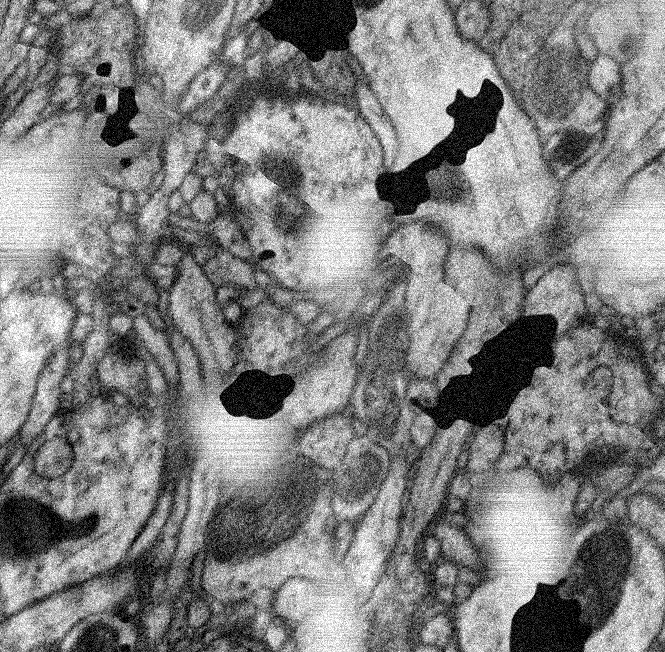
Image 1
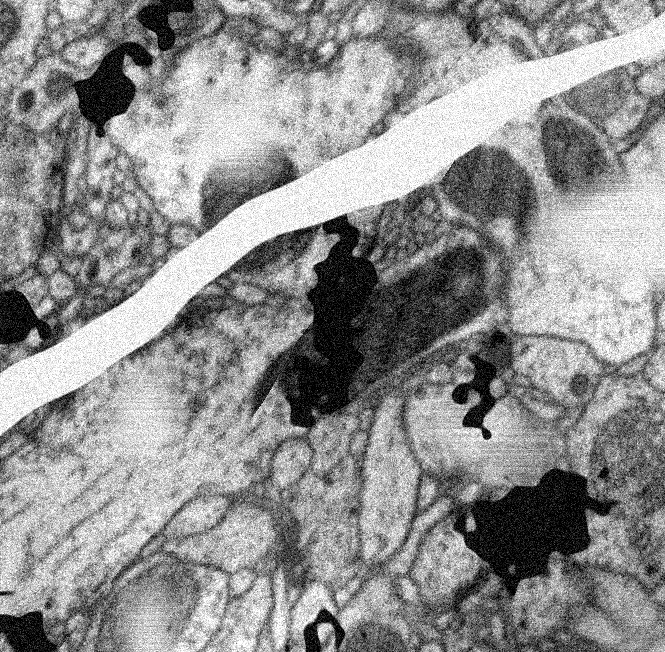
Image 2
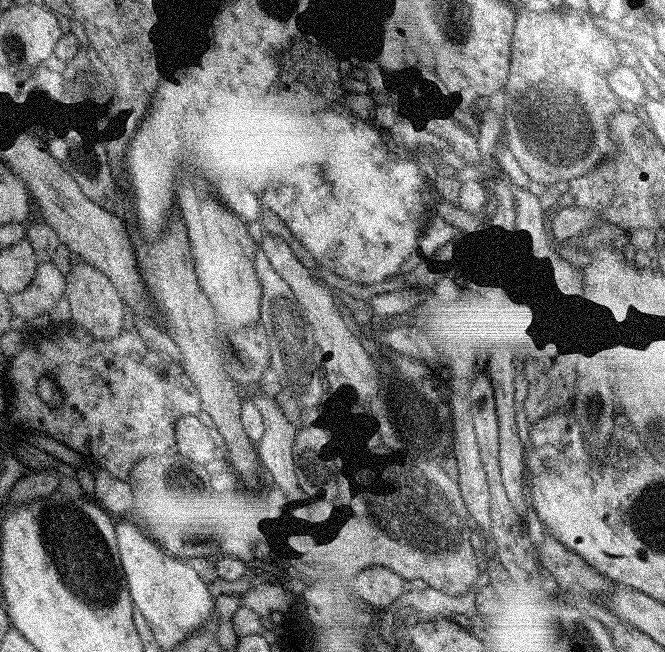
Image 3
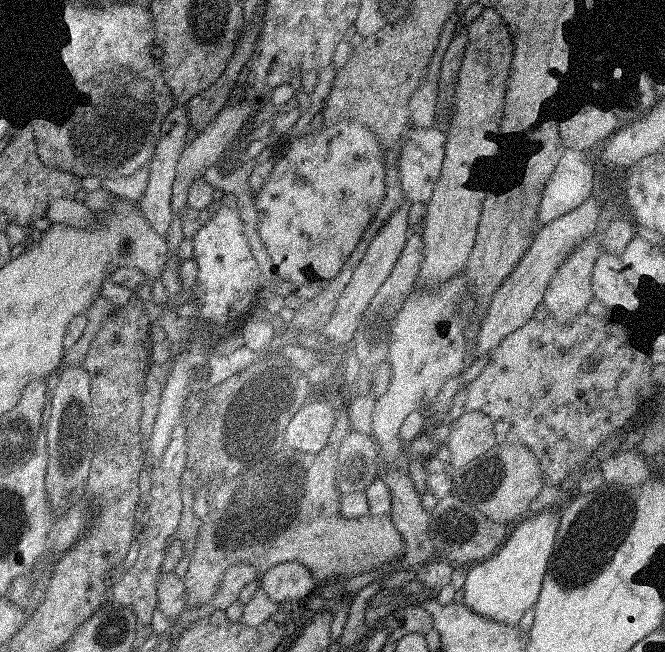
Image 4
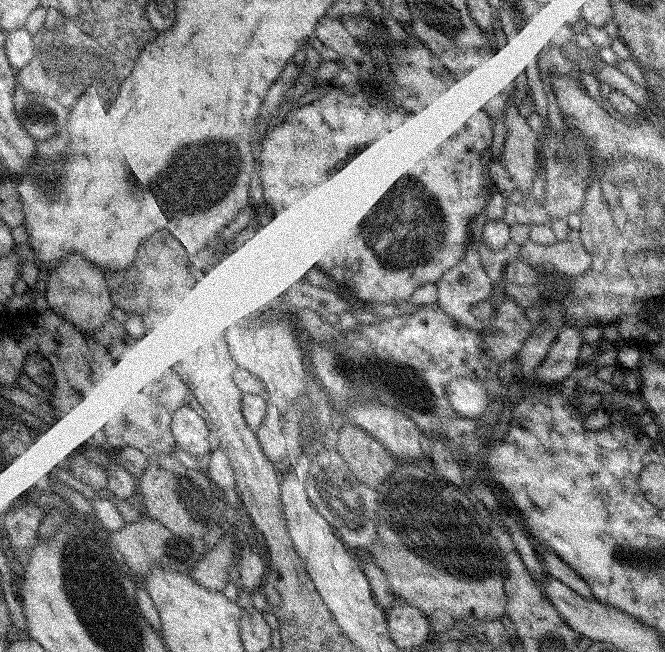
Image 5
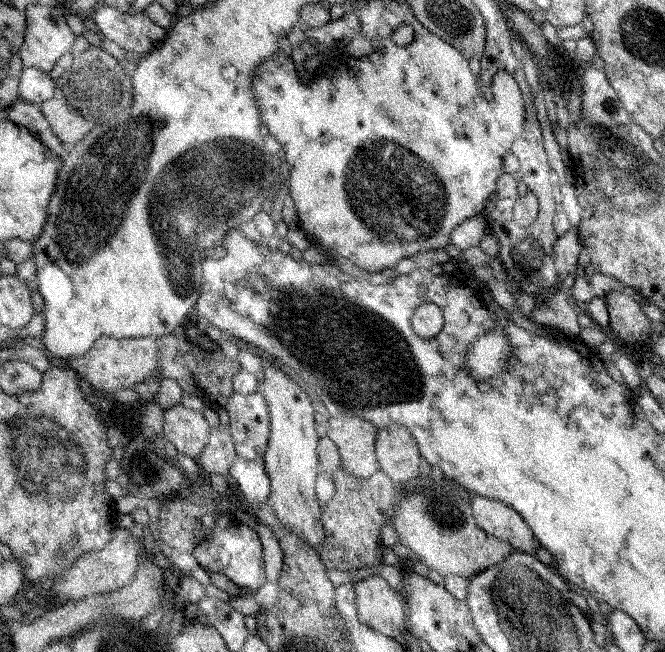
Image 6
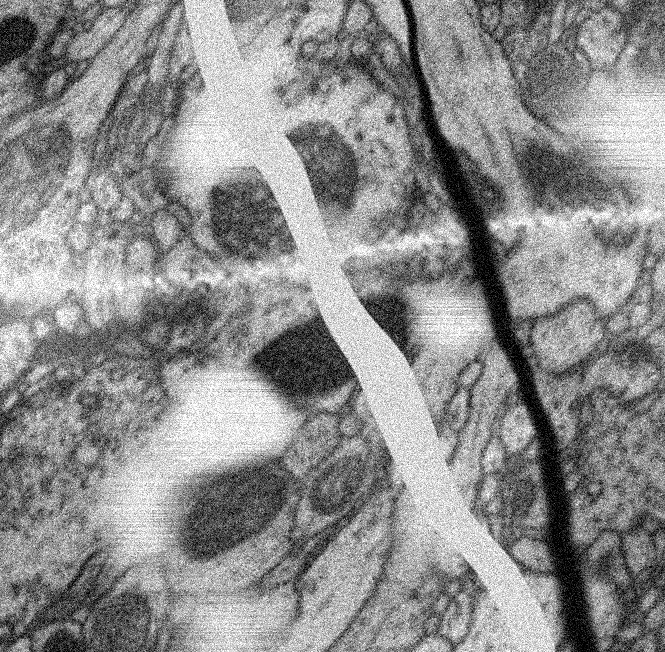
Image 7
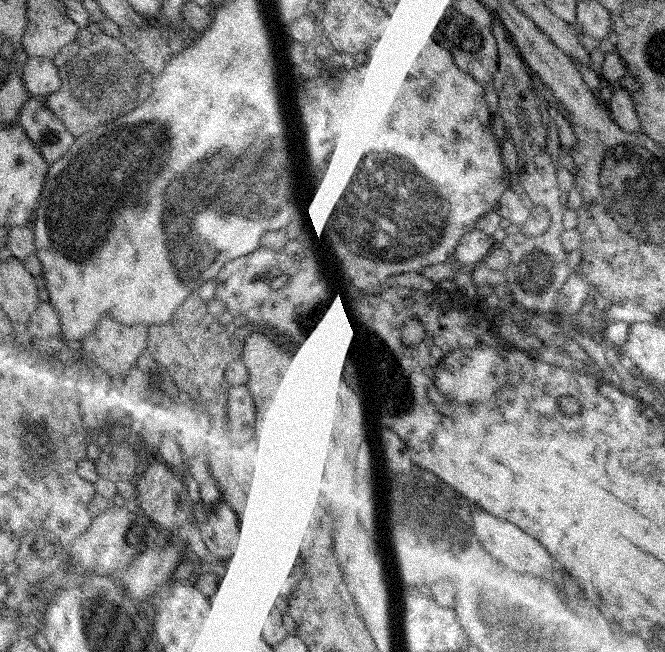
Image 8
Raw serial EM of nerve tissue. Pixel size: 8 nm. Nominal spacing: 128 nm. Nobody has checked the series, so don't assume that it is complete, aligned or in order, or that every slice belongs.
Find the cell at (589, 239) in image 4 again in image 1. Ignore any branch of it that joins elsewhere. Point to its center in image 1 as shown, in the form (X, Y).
(555, 303)

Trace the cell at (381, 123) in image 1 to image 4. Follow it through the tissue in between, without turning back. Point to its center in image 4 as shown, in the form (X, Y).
(420, 161)

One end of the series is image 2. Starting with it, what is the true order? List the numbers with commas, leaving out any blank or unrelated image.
2, 6, 8, 7, 5, 1, 3, 4

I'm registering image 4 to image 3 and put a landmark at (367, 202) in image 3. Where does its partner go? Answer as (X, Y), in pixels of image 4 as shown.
(297, 202)

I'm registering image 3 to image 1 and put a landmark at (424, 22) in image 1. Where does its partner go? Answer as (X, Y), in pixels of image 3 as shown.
(226, 31)

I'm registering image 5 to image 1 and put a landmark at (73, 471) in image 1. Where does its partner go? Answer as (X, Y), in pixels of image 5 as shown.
(635, 502)

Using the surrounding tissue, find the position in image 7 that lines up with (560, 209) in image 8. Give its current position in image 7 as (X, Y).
(93, 199)

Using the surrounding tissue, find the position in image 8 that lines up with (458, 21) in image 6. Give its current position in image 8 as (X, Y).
(473, 39)

